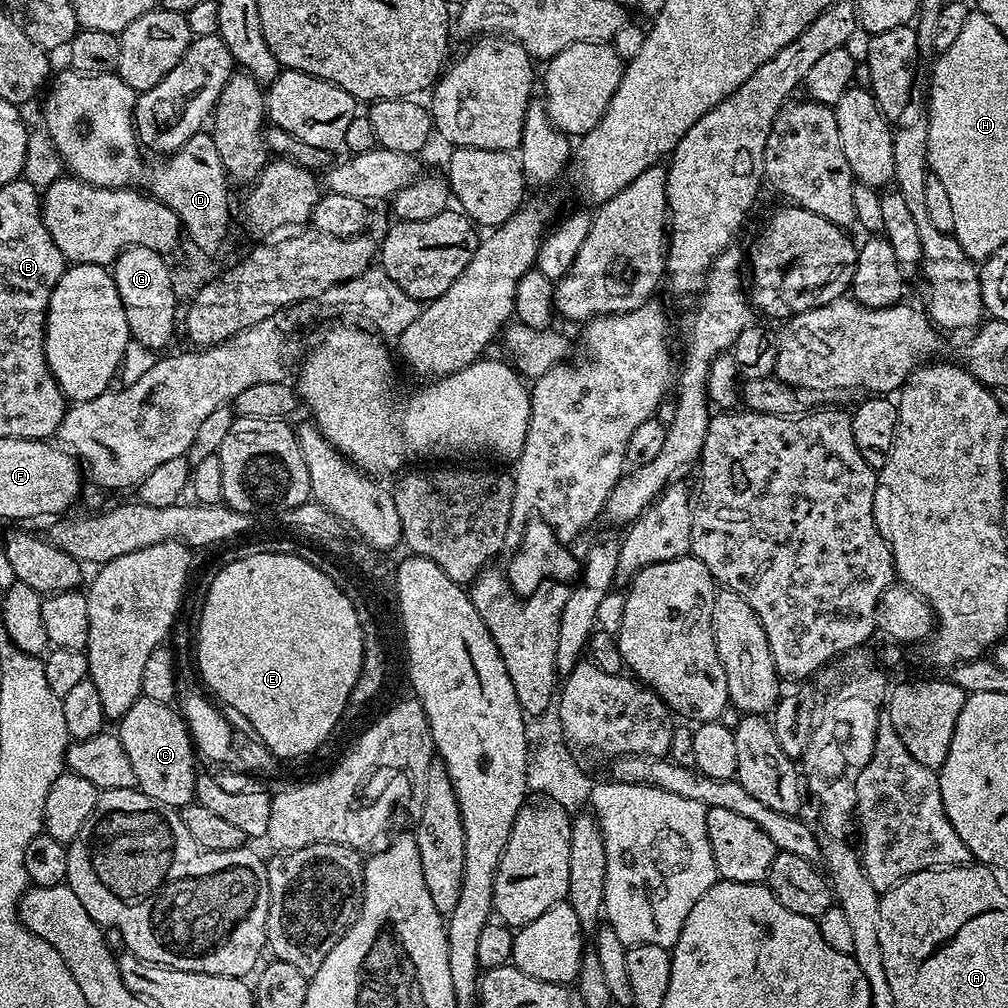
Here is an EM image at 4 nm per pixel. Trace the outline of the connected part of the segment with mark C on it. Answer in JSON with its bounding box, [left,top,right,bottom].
[118,698,197,810]

